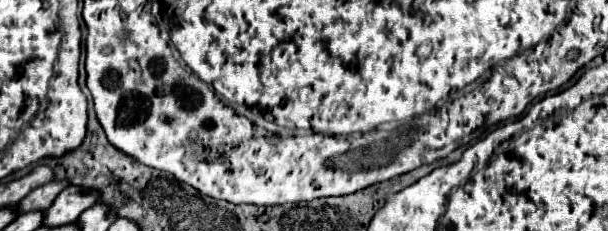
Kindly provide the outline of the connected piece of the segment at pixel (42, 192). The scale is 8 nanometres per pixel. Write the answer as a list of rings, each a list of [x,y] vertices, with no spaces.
[[[53,180],[45,186],[35,188],[33,192],[29,192],[25,196],[25,200],[19,202],[19,212],[29,212],[29,210],[45,210],[49,208],[49,204],[53,204],[53,200],[57,198],[59,192],[63,192],[69,186],[69,180]]]

